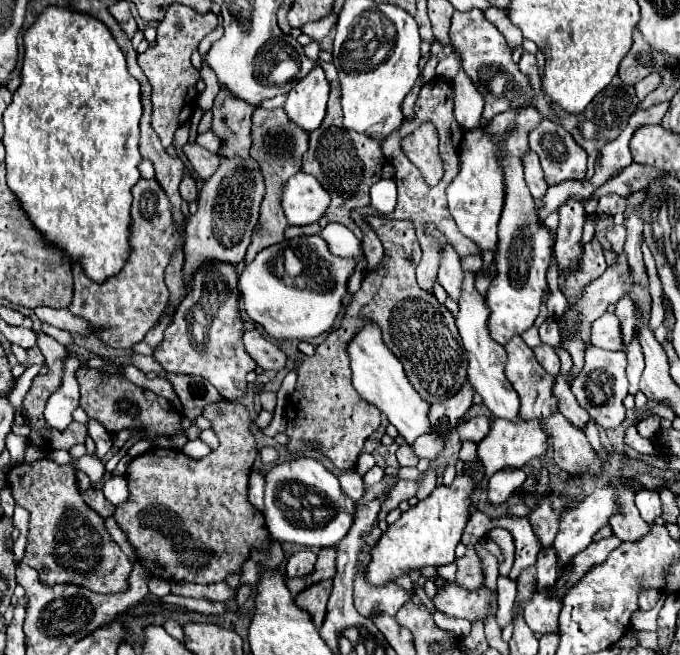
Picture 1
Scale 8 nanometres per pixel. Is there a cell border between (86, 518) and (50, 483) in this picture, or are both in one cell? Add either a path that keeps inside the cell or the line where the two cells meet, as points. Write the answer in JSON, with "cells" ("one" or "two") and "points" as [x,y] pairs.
{"cells":"one","points":[[70,497]]}

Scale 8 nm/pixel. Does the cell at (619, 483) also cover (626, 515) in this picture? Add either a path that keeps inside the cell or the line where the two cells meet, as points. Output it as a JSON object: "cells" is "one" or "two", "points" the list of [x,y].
{"cells":"one","points":[[625,499]]}

